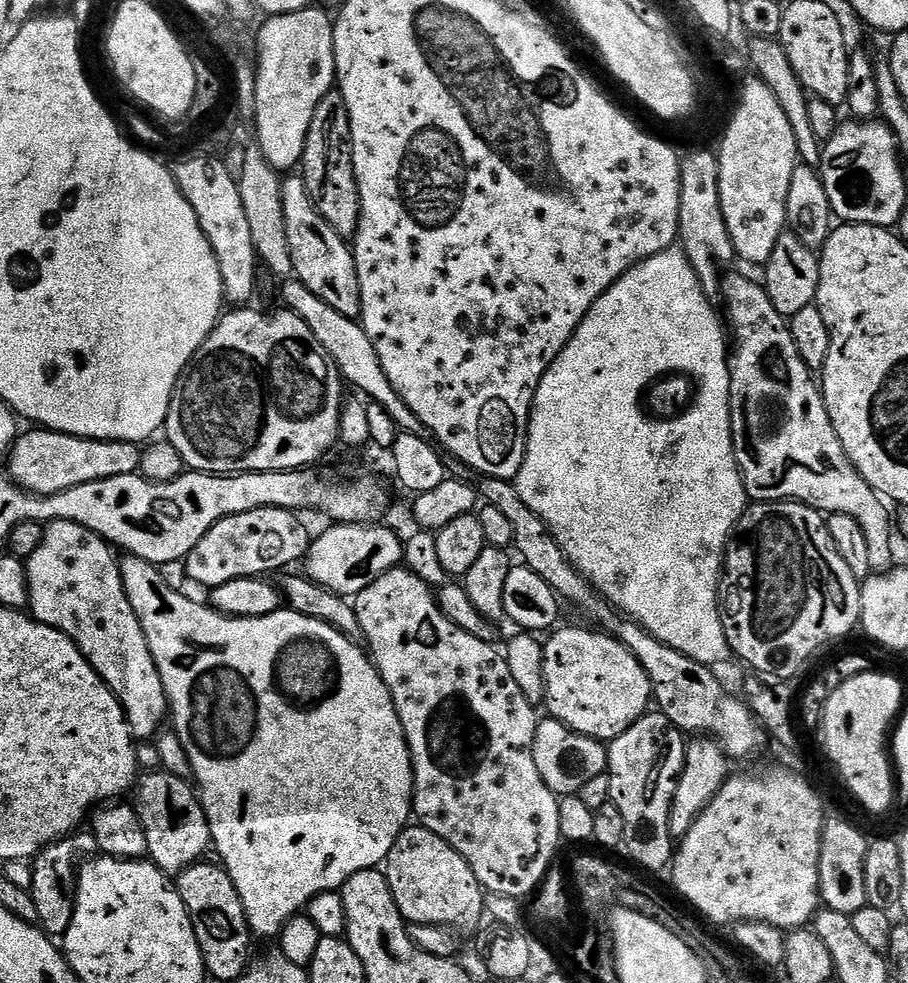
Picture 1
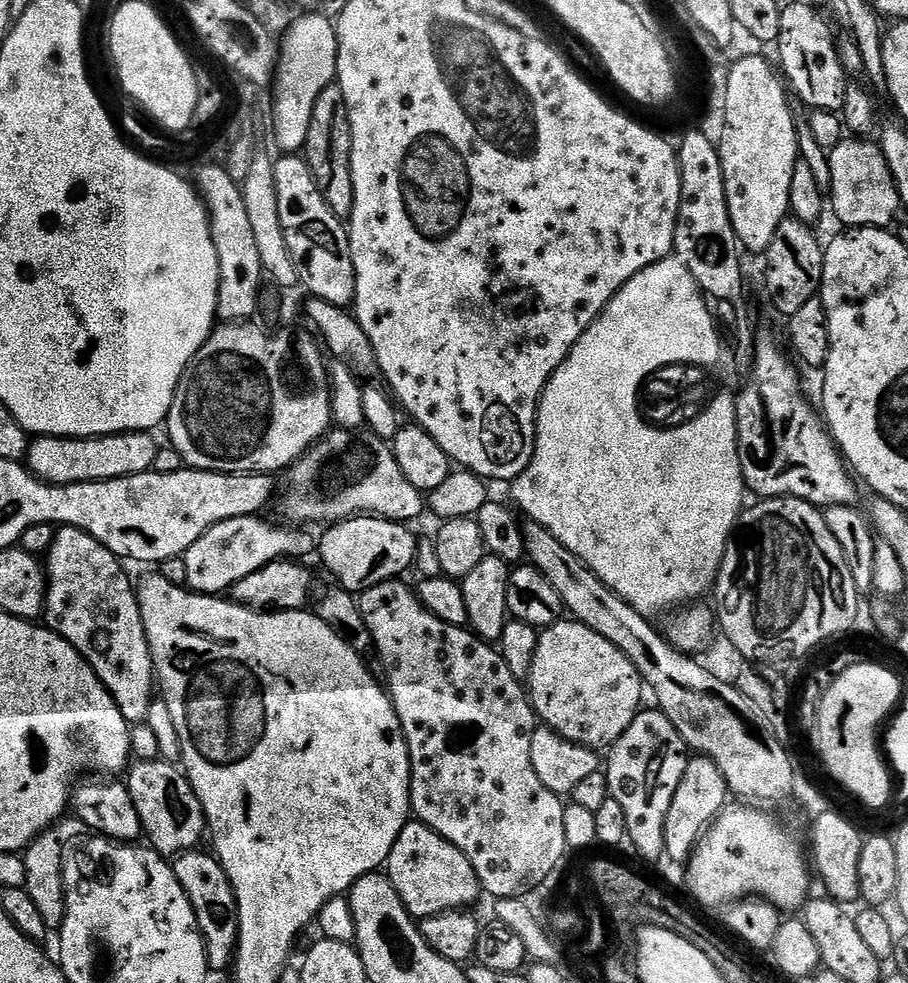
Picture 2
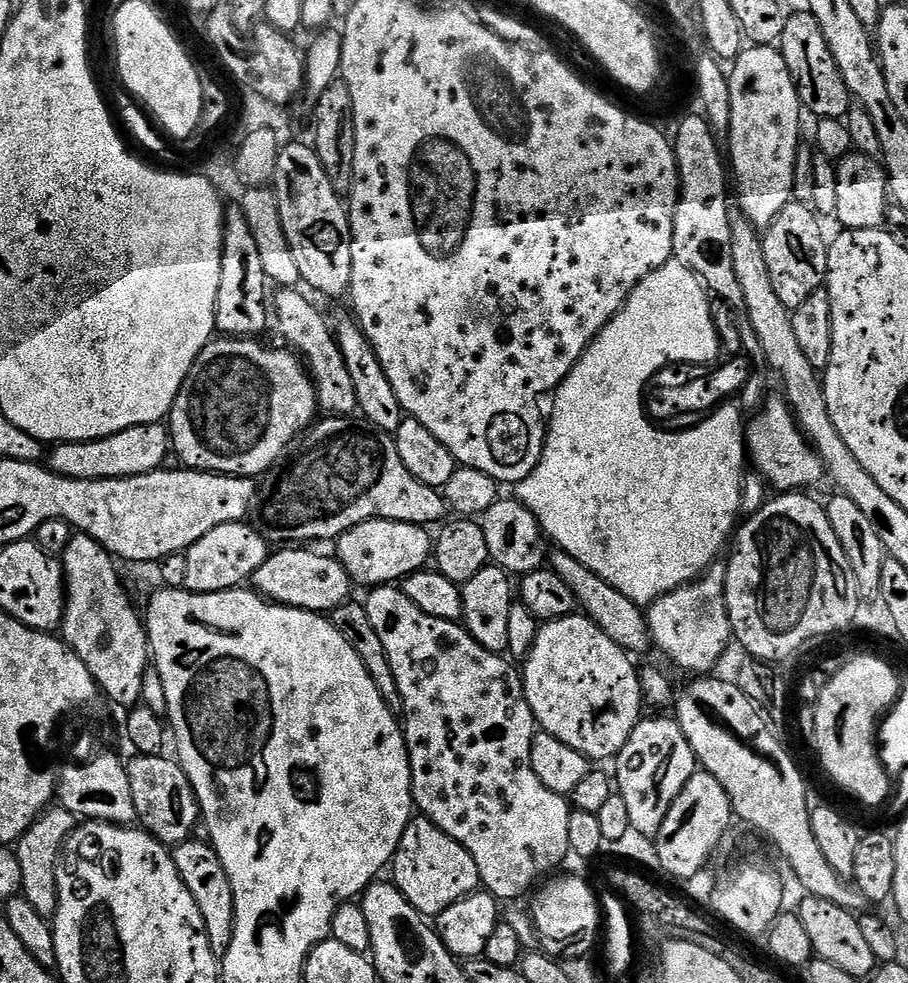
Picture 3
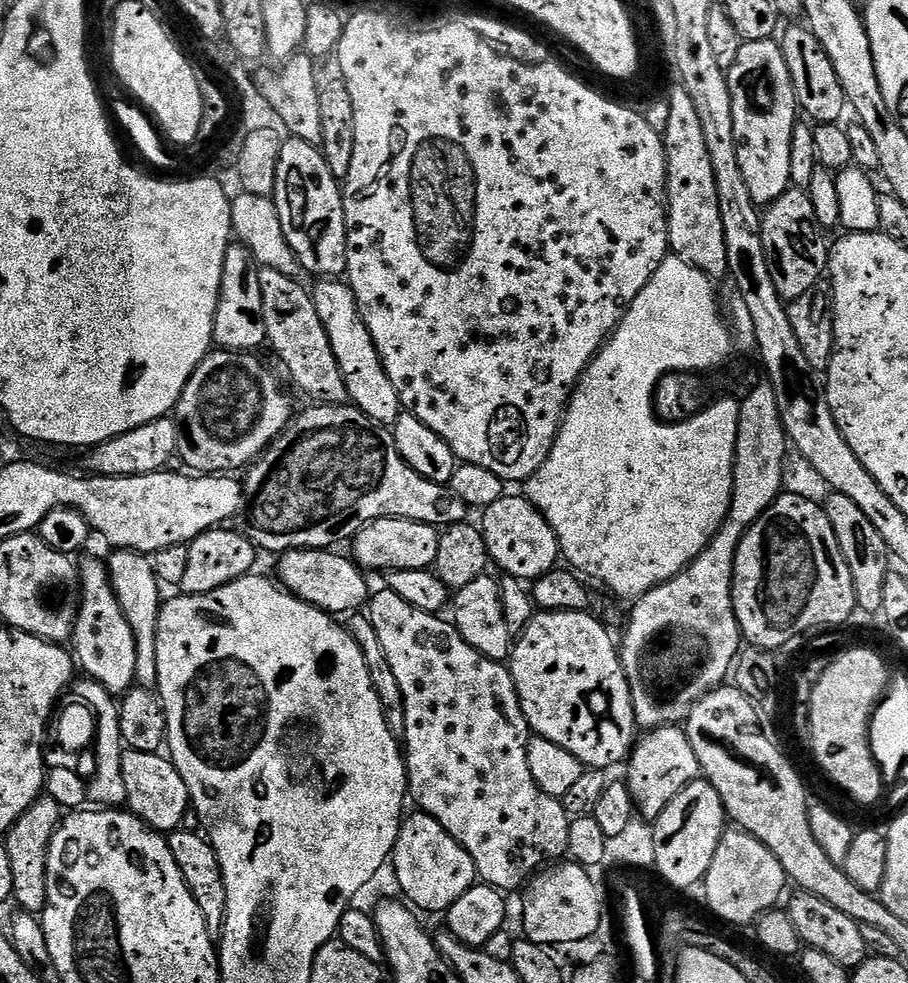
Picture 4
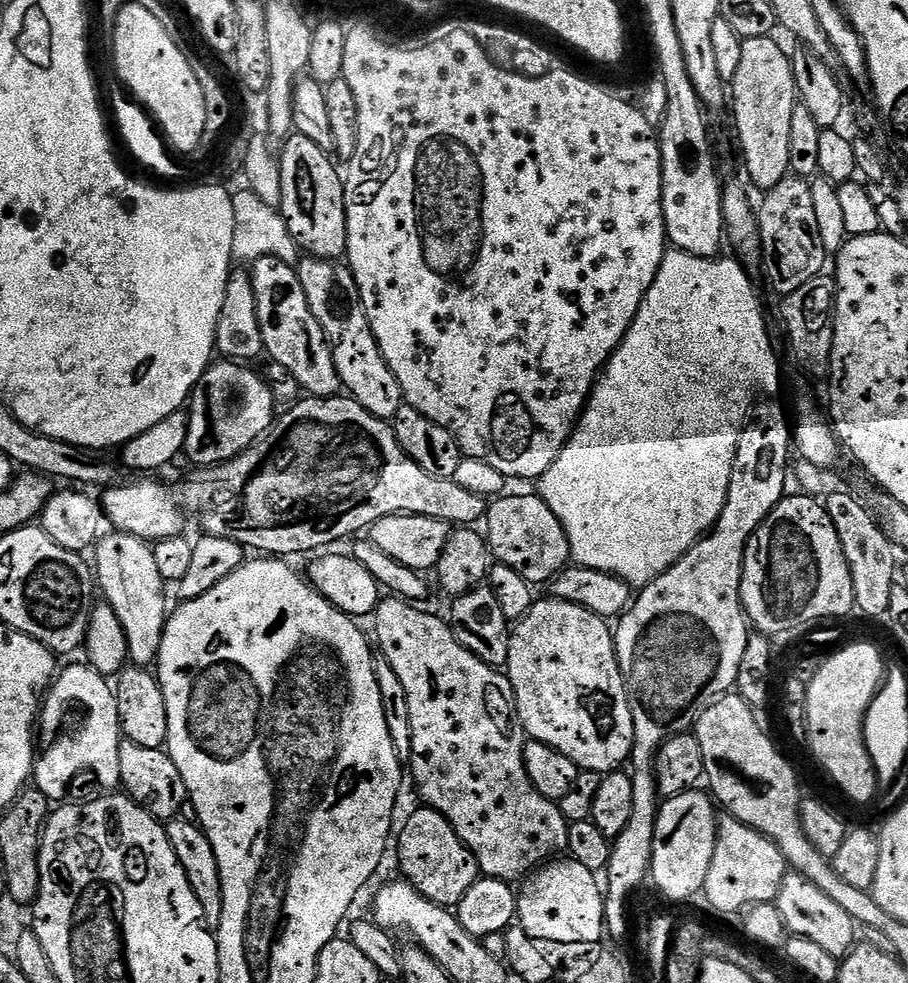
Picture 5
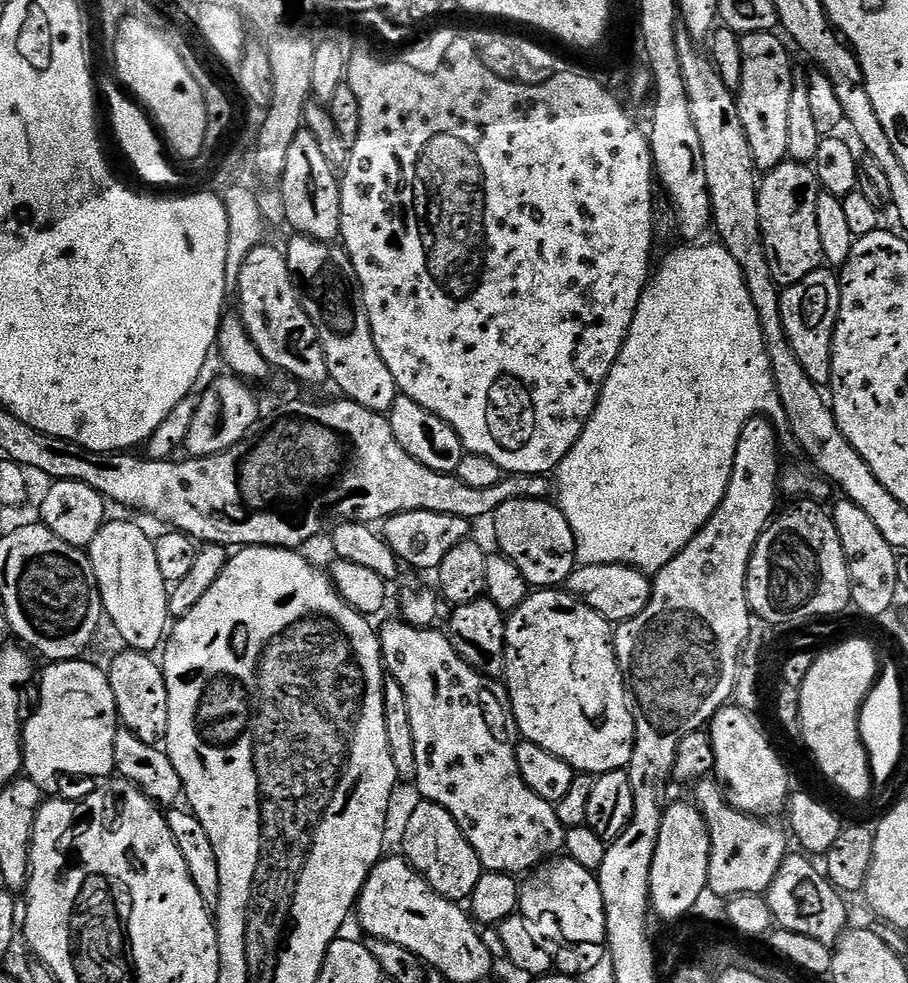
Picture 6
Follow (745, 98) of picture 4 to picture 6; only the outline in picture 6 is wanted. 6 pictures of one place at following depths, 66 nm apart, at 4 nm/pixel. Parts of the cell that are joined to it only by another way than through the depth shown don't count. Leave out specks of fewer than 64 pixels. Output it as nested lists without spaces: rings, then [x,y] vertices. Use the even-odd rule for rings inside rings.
[[[776,32],[740,36],[744,61],[736,105],[757,166],[775,166],[788,159],[790,94],[794,87],[794,75],[792,76],[792,60],[788,57],[789,45],[778,37]]]

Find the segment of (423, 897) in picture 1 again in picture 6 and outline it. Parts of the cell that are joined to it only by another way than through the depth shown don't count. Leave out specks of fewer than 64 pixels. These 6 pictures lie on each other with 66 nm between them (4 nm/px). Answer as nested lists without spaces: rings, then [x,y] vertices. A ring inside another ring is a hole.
[[[420,802],[420,805],[409,814],[408,825],[404,828],[404,849],[402,849],[402,855],[404,859],[411,864],[412,869],[414,869],[439,896],[447,900],[455,900],[457,902],[467,901],[469,897],[471,897],[475,887],[478,886],[482,875],[480,856],[474,850],[474,846],[470,846],[466,834],[462,834],[458,822],[454,822],[454,818],[451,814],[437,804]]]

